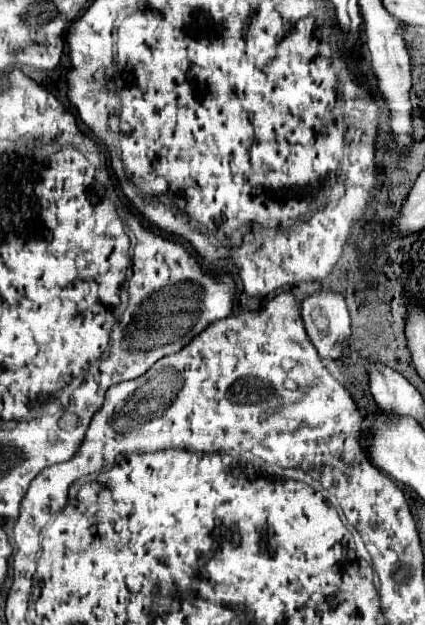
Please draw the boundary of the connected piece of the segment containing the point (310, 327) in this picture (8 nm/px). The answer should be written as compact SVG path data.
M318 290L302 300L302 320L306 332L322 358L338 358L342 344L350 336L350 314L340 292Z

